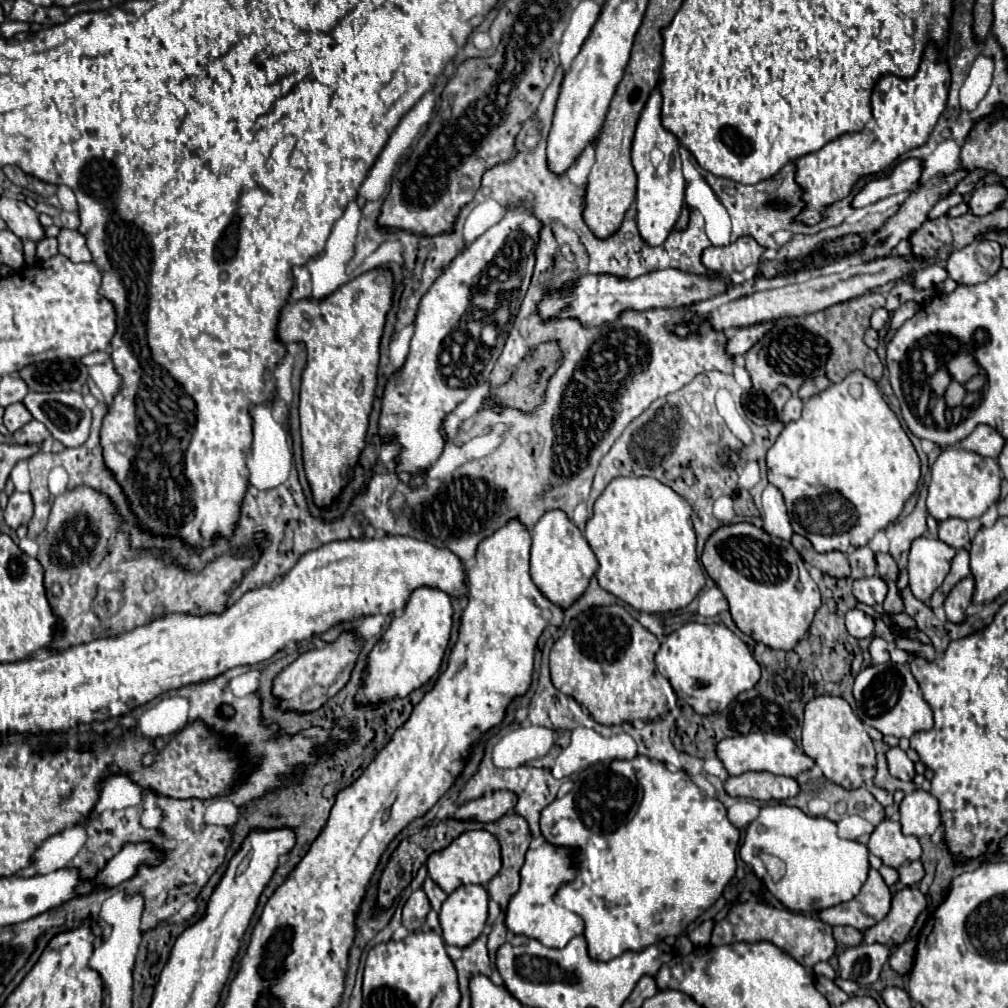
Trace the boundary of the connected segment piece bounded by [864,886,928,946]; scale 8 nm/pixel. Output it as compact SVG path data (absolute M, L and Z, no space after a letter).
M908 886L900 890L892 898L892 910L888 912L888 916L864 934L864 942L866 944L880 942L886 946L902 944L908 932L912 930L918 914L926 906L928 906L928 900L916 886Z

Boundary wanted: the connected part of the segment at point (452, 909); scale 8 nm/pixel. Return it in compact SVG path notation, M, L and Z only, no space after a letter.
M468 884L454 890L440 910L442 938L448 946L468 946L484 930L488 918L488 892L484 886Z

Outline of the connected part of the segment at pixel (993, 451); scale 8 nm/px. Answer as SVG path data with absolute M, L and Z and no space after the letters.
M978 426L968 438L964 438L960 442L960 446L964 450L970 450L970 452L976 452L980 456L988 456L988 458L998 458L1000 450L1004 448L1004 438L1002 434L998 434L994 428L990 426Z

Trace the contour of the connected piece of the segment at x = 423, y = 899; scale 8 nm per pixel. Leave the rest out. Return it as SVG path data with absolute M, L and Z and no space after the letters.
M420 888L420 890L412 892L412 896L408 898L408 902L404 904L402 924L408 930L418 930L424 924L428 912L430 912L430 902L428 902L428 896L424 894L424 890Z

